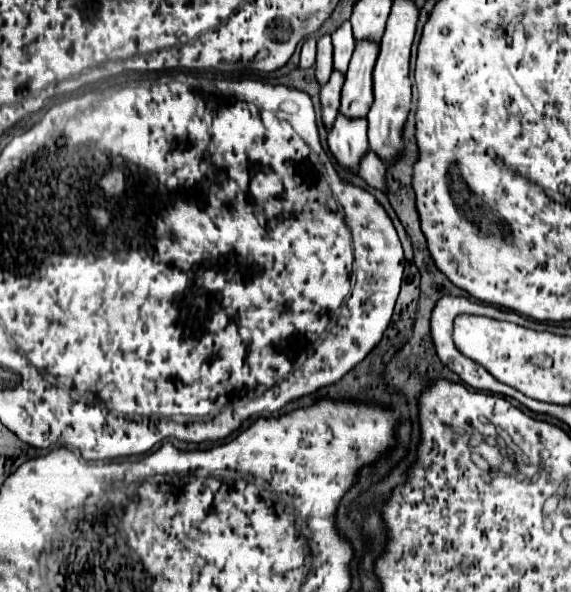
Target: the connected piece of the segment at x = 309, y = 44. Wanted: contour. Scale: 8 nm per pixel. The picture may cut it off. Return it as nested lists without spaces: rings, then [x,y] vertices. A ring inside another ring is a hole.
[[[307,38],[301,48],[301,68],[311,68],[315,64],[315,38]]]

